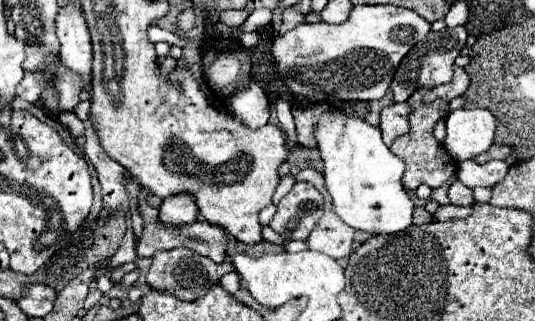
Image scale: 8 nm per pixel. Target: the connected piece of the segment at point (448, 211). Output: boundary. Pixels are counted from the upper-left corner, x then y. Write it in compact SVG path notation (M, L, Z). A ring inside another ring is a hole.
M447 204L447 206L441 206L433 218L439 220L439 222L445 222L445 220L451 220L451 218L465 218L469 216L473 210L473 206L453 206L453 204Z

